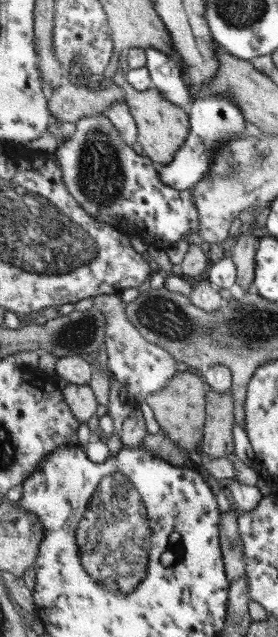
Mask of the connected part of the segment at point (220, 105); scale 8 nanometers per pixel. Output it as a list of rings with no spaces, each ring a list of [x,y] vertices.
[[[201,97],[192,101],[188,113],[192,123],[192,130],[185,141],[181,151],[176,153],[173,163],[169,165],[157,165],[160,170],[161,180],[171,188],[177,190],[193,189],[201,180],[206,180],[207,171],[211,171],[212,156],[216,150],[220,150],[225,143],[237,137],[243,137],[247,133],[247,120],[237,106],[237,102],[228,97]]]

